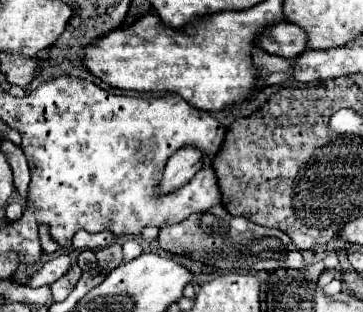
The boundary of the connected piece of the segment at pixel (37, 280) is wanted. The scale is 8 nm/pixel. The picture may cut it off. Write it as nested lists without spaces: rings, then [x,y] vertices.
[[[55,254],[55,256],[49,256],[41,268],[29,278],[29,286],[31,288],[39,288],[43,284],[53,284],[55,280],[59,280],[67,270],[69,270],[69,264],[71,264],[71,258],[67,254]]]

